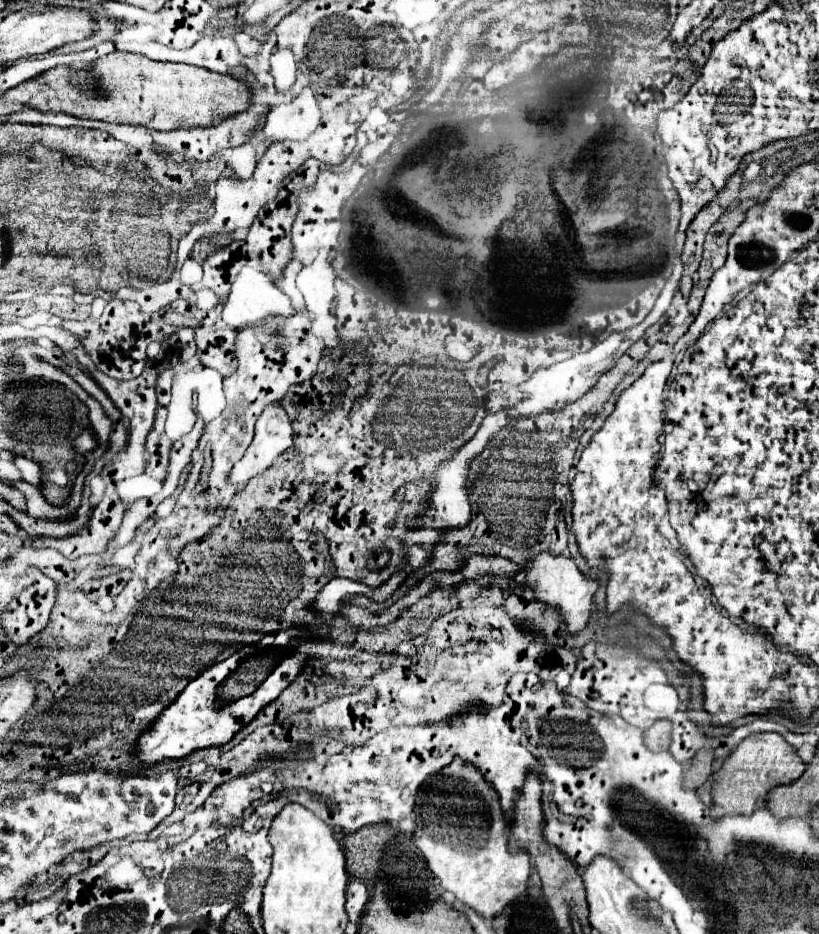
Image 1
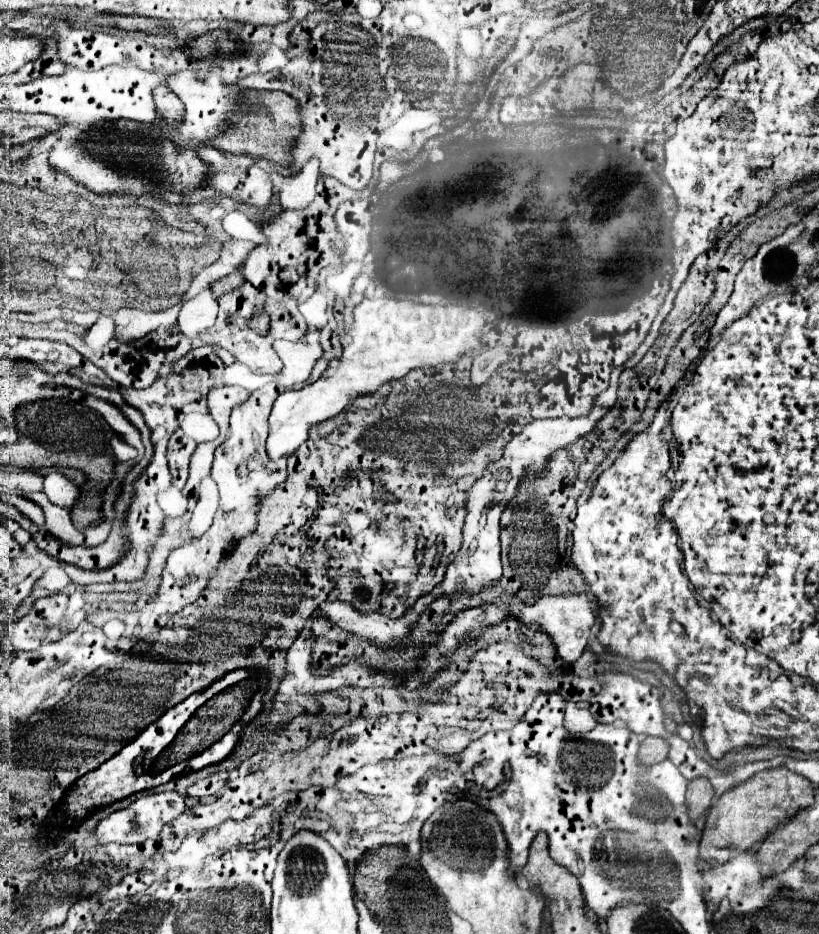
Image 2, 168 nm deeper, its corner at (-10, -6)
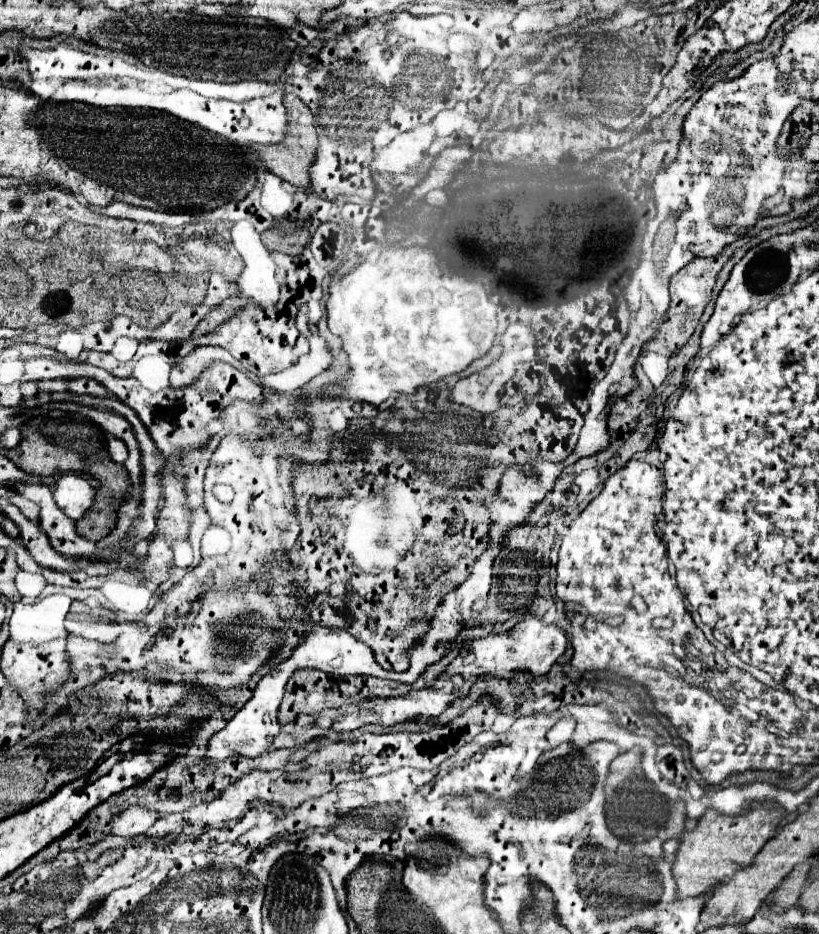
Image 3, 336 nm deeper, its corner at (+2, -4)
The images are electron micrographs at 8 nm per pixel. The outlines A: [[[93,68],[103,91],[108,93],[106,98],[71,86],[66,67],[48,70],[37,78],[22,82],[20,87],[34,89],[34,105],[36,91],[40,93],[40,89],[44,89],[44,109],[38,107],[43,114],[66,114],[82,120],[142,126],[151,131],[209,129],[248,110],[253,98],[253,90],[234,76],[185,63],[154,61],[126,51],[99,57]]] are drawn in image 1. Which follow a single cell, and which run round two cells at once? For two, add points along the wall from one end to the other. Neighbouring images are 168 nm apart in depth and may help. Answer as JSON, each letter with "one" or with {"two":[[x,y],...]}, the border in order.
{"A":"one"}

